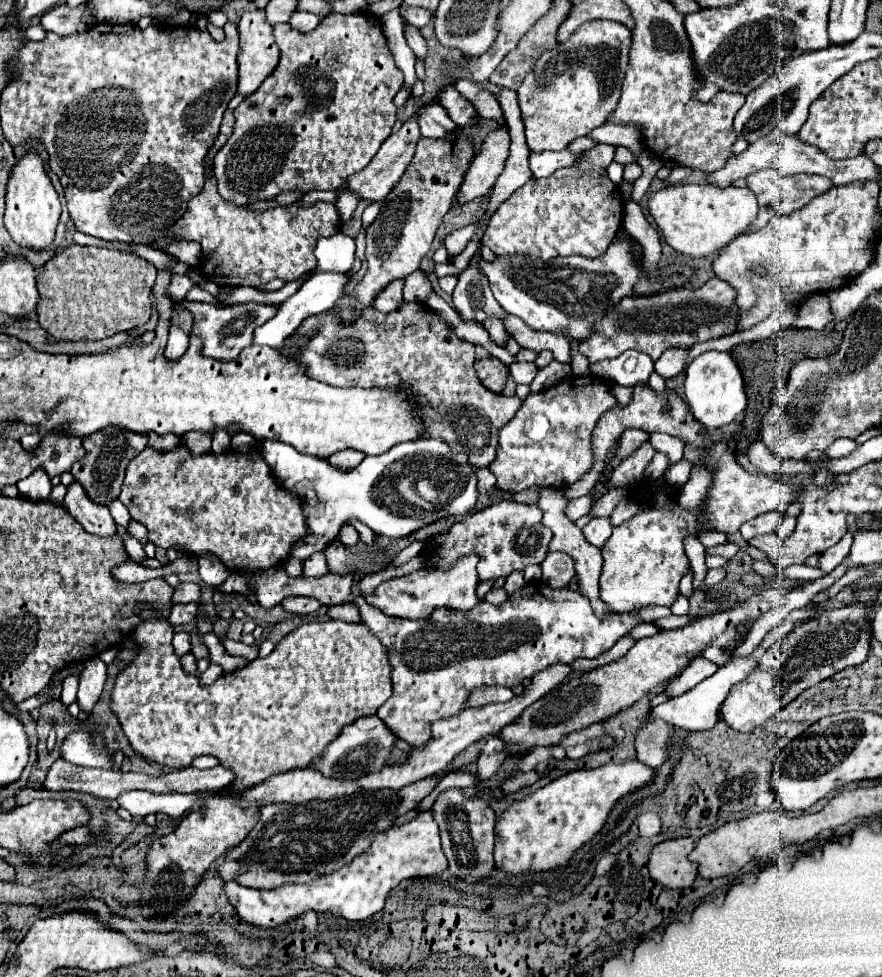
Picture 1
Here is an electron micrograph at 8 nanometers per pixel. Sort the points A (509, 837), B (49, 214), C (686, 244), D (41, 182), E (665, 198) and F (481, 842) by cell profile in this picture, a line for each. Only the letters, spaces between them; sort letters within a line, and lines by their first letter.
A
B D
C E
F

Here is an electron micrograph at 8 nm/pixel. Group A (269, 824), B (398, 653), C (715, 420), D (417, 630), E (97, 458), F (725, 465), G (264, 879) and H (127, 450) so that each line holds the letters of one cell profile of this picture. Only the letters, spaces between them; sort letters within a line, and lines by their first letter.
A G
B D
C
E H
F

